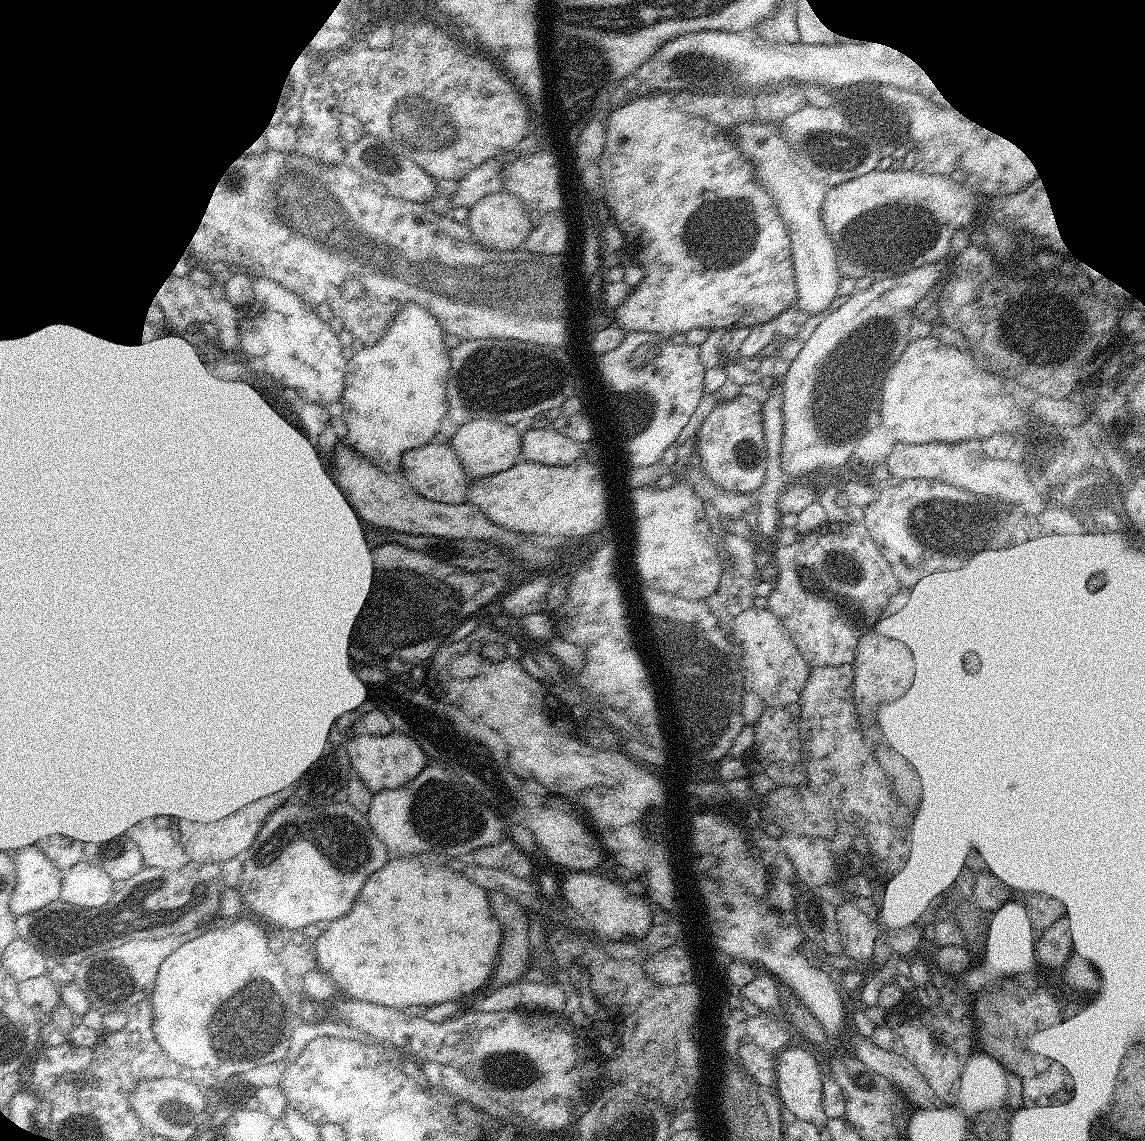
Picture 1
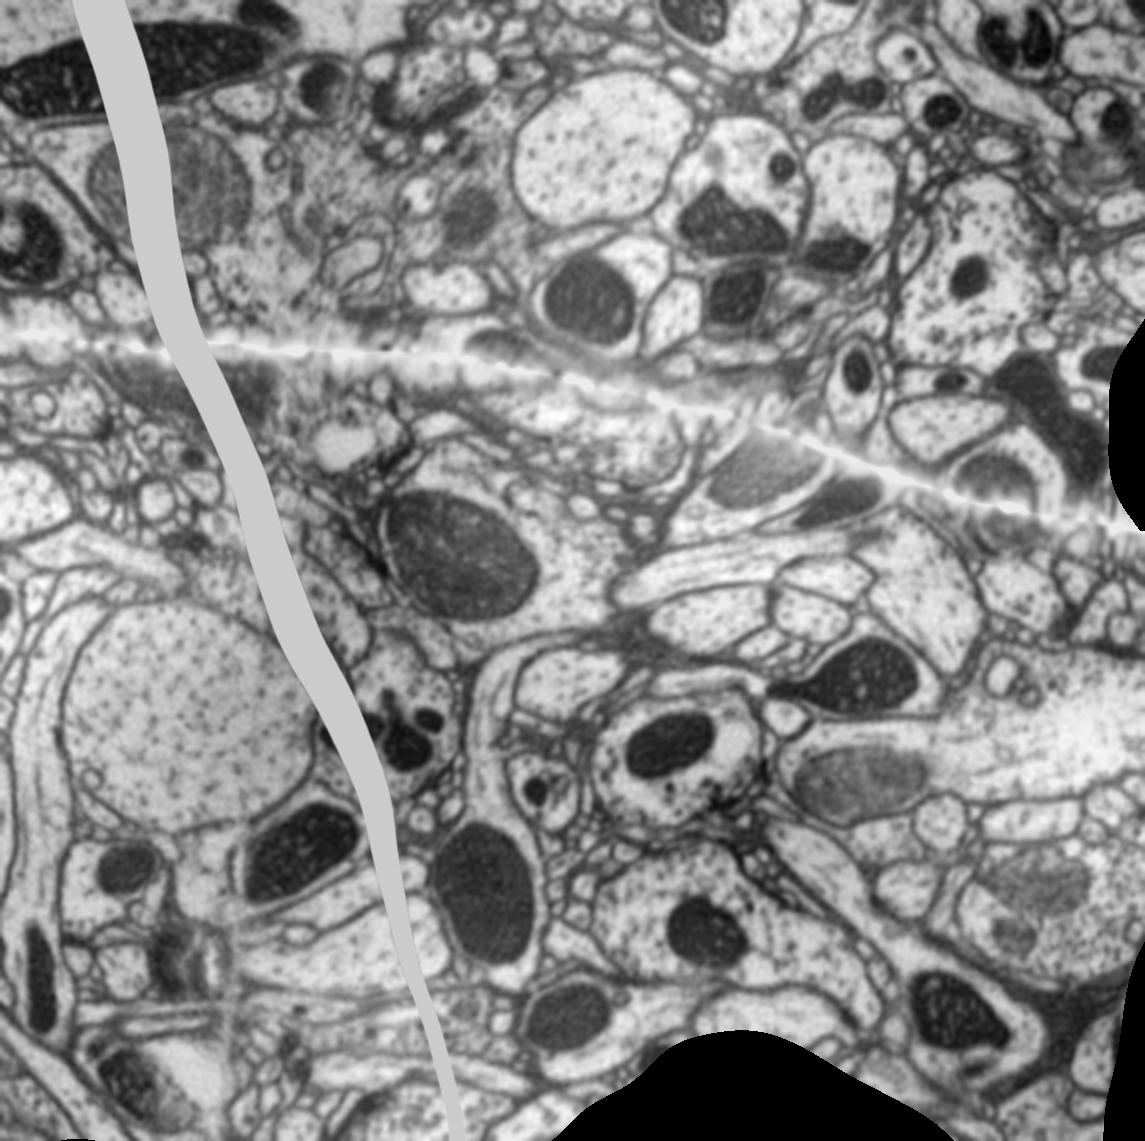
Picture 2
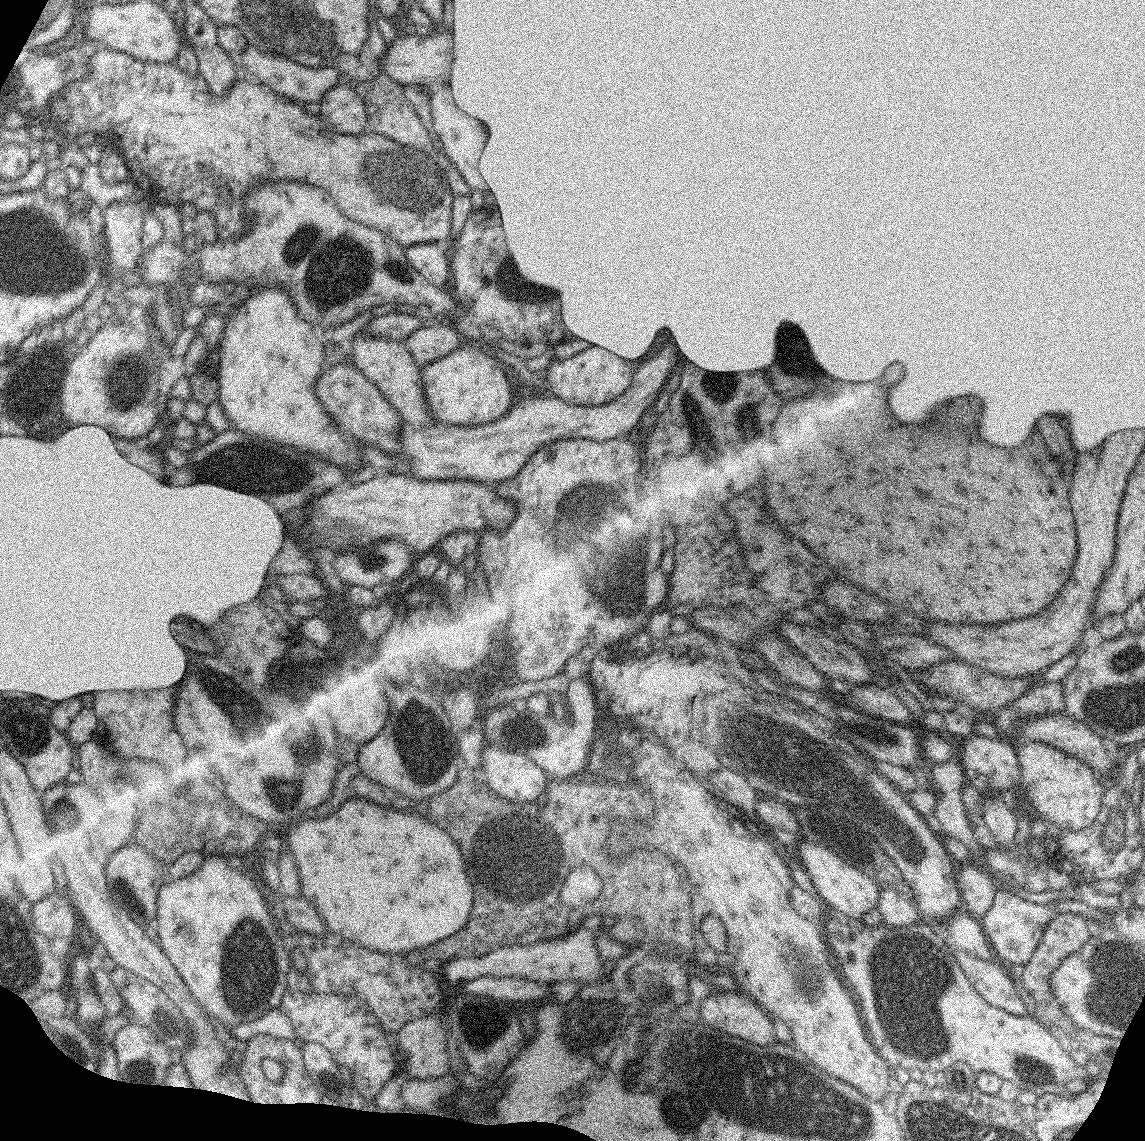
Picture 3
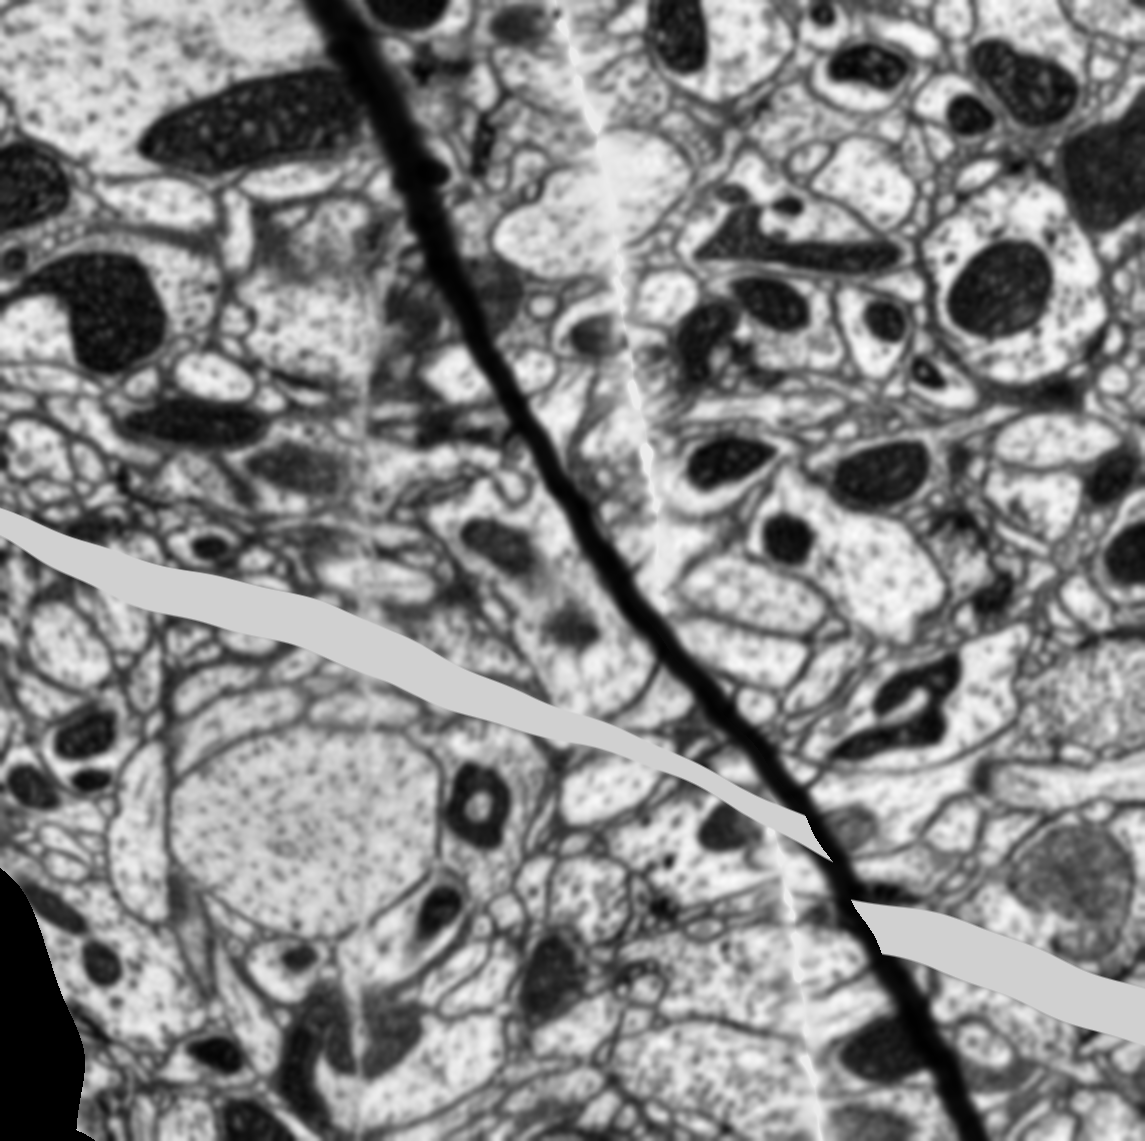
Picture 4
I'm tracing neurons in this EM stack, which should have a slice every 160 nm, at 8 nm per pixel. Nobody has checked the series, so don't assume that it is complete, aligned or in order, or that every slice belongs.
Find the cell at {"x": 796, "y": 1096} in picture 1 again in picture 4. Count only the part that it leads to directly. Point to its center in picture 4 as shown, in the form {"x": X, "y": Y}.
{"x": 213, "y": 378}

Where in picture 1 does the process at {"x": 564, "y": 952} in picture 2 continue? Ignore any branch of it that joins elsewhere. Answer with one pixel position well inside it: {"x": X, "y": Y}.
{"x": 800, "y": 201}

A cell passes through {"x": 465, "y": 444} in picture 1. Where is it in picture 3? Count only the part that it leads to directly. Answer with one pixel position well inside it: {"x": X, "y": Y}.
{"x": 388, "y": 363}

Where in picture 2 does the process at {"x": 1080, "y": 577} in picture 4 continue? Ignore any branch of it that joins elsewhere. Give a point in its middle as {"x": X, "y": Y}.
{"x": 1090, "y": 626}

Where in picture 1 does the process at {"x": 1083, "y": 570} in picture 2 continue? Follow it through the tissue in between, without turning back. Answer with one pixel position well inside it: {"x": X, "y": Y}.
{"x": 185, "y": 301}

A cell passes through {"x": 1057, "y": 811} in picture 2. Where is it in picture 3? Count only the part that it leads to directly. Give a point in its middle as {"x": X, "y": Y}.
{"x": 294, "y": 80}

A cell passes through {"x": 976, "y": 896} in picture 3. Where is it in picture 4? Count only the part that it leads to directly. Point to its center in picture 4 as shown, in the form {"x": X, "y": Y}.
{"x": 89, "y": 464}

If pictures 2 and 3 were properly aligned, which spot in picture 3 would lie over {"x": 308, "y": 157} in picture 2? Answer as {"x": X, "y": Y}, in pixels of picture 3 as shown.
{"x": 680, "y": 943}

